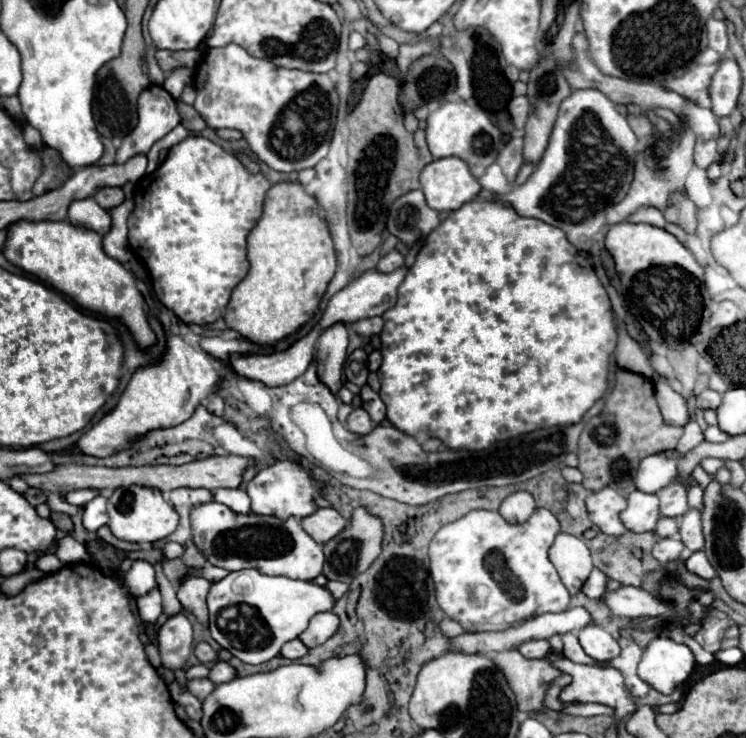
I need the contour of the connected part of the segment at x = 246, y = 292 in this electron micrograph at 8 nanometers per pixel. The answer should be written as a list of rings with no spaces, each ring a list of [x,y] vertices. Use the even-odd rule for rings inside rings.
[[[278,183],[272,185],[272,189],[266,193],[264,213],[248,233],[248,261],[250,273],[232,291],[230,303],[224,313],[224,321],[230,329],[234,329],[252,343],[276,345],[278,341],[282,341],[314,317],[318,303],[326,293],[326,287],[336,271],[336,255],[328,225],[320,215],[314,197],[306,195],[302,185]]]

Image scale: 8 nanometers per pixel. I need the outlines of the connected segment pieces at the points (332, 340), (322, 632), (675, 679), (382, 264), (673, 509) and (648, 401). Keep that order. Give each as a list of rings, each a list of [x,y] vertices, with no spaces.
[[[344,323],[330,325],[318,337],[316,345],[318,375],[332,389],[332,393],[338,393],[340,389],[340,371],[346,361],[346,347],[348,347],[348,327]]]
[[[318,613],[310,619],[310,625],[300,635],[300,641],[306,647],[322,645],[324,641],[328,641],[336,633],[338,627],[340,627],[340,619],[336,617],[336,613]]]
[[[670,637],[652,639],[638,663],[638,675],[656,691],[670,695],[682,685],[694,669],[694,655],[684,643],[676,643]]]
[[[392,249],[388,255],[384,255],[384,257],[378,261],[378,267],[376,267],[376,269],[382,271],[382,273],[390,273],[390,271],[402,267],[402,265],[404,265],[404,255],[398,253],[396,249]]]
[[[672,483],[660,489],[656,497],[660,499],[660,513],[666,517],[682,517],[688,511],[688,485],[684,483]]]
[[[618,369],[616,387],[606,397],[606,405],[600,415],[592,417],[580,435],[578,443],[578,469],[584,475],[582,485],[588,491],[600,491],[602,487],[628,489],[634,485],[638,463],[654,453],[676,449],[682,437],[682,427],[666,425],[656,405],[654,385],[648,377]]]

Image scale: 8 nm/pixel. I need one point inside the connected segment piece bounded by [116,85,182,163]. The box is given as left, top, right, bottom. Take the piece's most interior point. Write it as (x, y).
(157, 115)

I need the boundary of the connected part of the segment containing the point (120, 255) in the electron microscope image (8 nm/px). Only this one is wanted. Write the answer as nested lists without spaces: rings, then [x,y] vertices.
[[[130,199],[110,209],[112,229],[108,235],[104,235],[104,251],[112,259],[118,259],[120,263],[128,263],[128,259],[132,257],[132,249],[128,245],[128,215],[132,213],[132,209],[134,209],[134,203]]]

